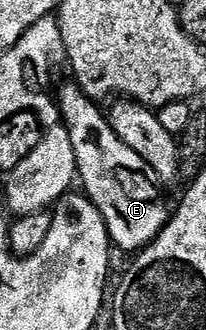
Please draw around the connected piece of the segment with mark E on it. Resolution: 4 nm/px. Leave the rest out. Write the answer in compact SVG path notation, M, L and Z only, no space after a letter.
M76 85L60 88L59 108L60 118L63 120L63 126L68 129L71 137L71 145L75 149L77 158L77 173L79 183L82 183L84 194L97 206L99 213L105 218L105 224L109 230L109 242L114 248L121 251L133 251L140 253L157 238L157 234L165 228L171 214L171 207L165 204L165 199L161 196L163 184L161 178L115 133L115 129L109 124L106 112L100 111L98 104L89 99L81 92L81 88Z

